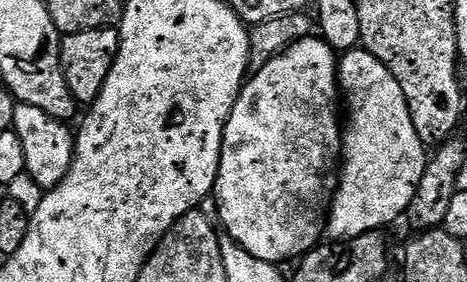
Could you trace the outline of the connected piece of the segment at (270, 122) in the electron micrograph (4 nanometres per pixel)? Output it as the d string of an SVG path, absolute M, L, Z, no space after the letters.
M323 38L299 39L292 47L284 49L280 55L273 56L261 70L254 72L244 82L231 110L231 116L227 118L227 124L223 130L223 148L219 154L219 175L215 179L213 192L213 199L219 202L220 220L218 219L218 222L221 227L221 222L223 222L222 230L229 237L233 237L233 241L237 241L237 245L241 245L241 249L253 253L253 257L257 257L261 261L283 265L286 259L298 260L308 251L320 246L321 240L324 238L327 216L331 210L331 200L334 199L339 186L339 172L341 170L341 148L343 145L341 107L340 104L339 107L335 104L335 98L338 100L341 95L340 88L337 86L338 74L337 52Z

